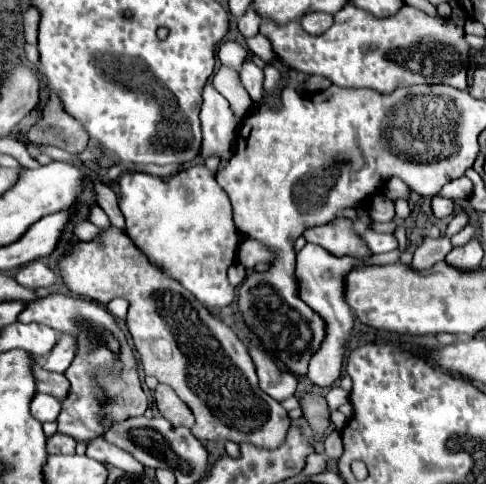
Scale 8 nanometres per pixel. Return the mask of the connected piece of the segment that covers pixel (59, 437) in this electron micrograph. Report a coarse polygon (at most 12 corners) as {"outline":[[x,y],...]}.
{"outline":[[65,434],[47,438],[49,454],[75,454],[75,440]]}

